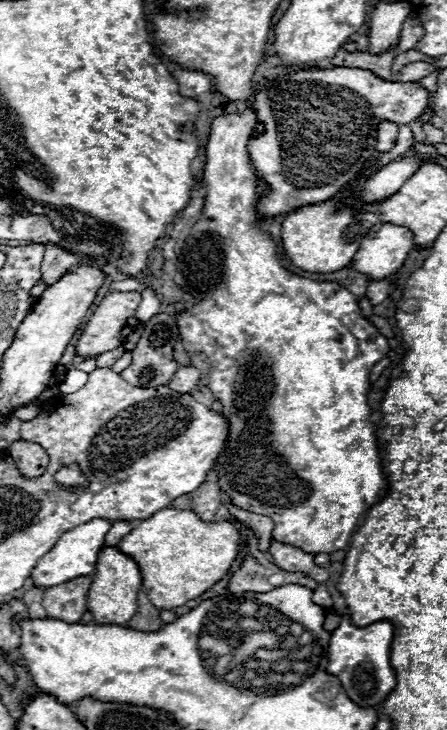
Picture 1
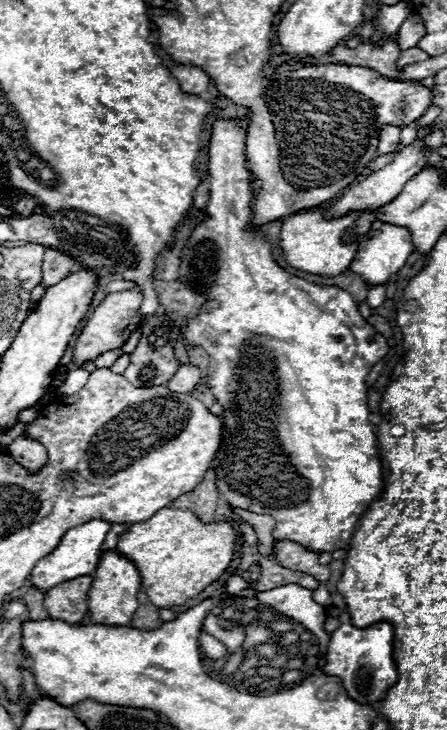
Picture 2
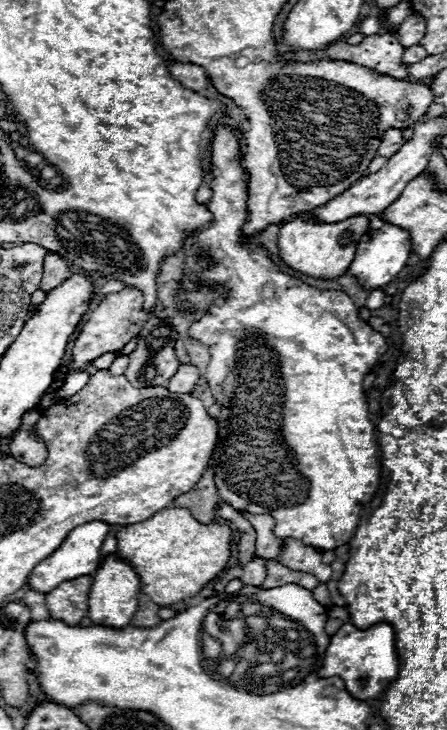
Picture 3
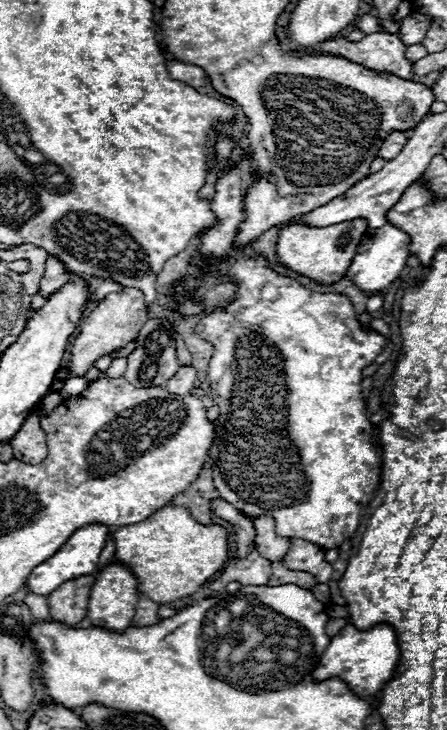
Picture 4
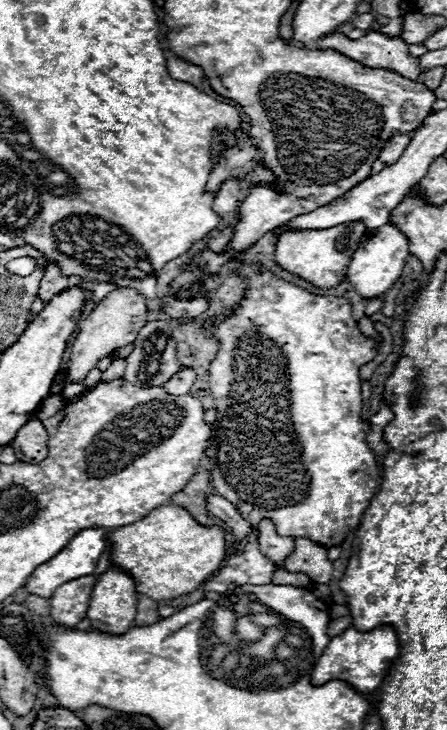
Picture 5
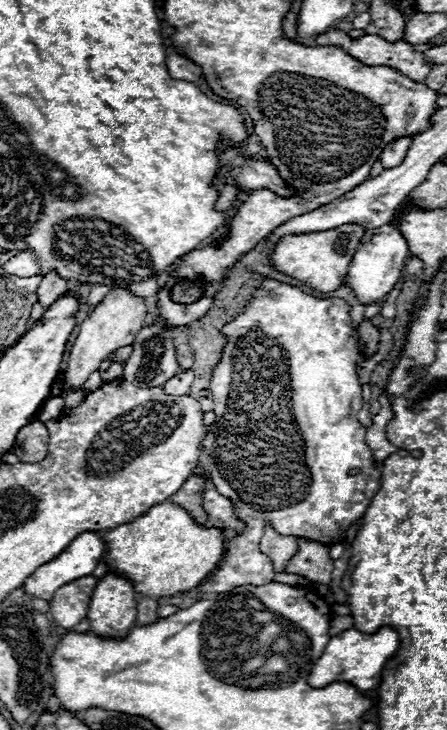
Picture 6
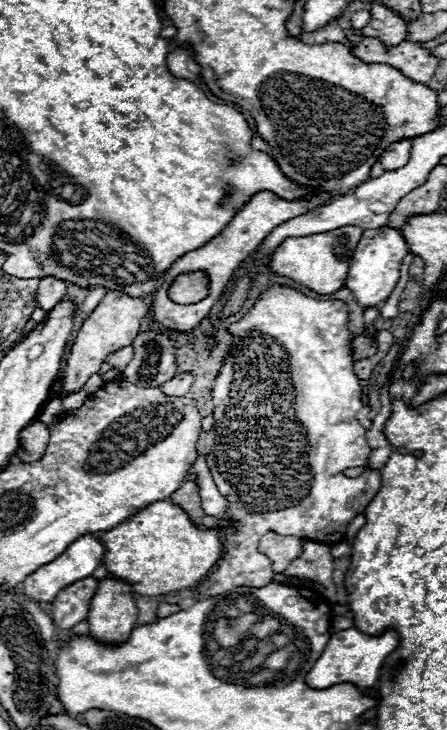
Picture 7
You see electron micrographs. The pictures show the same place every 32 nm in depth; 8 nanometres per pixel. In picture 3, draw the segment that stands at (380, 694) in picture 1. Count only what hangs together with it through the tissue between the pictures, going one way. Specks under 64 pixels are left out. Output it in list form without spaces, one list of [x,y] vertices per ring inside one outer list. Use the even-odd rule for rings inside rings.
[[[350,622],[344,624],[332,638],[324,654],[324,664],[320,668],[322,676],[340,676],[350,690],[350,696],[368,702],[378,698],[398,674],[396,662],[396,648],[394,648],[394,630],[390,624],[380,622],[370,626],[368,630],[358,630]]]

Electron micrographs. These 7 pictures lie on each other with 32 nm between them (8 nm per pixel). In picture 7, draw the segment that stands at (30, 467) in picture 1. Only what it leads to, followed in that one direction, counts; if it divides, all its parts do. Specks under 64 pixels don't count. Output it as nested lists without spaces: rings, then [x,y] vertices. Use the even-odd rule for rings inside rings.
[[[34,420],[20,432],[20,446],[16,450],[16,456],[22,462],[36,462],[44,456],[44,450],[48,446],[48,426],[40,420]]]

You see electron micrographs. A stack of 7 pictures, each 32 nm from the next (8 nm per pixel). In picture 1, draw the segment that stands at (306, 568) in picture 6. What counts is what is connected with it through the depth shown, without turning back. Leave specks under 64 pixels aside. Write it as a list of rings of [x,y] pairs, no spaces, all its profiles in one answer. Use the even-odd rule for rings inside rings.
[[[272,540],[268,554],[270,554],[270,560],[278,568],[282,568],[282,570],[288,570],[288,572],[306,572],[316,582],[328,580],[328,572],[314,564],[314,556],[306,554],[306,552],[294,548],[294,546],[286,546],[286,544],[280,544],[280,542]]]

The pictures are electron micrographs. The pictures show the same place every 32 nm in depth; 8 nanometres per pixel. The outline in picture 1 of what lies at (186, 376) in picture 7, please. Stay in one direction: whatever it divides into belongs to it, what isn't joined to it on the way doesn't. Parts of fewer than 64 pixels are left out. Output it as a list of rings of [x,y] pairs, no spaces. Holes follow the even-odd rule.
[[[180,366],[178,372],[172,376],[172,380],[168,382],[168,388],[176,390],[176,392],[190,392],[200,380],[200,372],[194,366]]]

